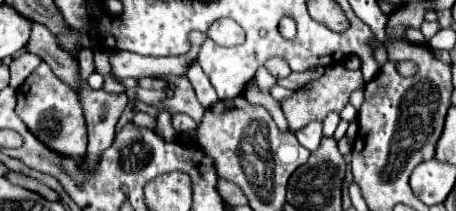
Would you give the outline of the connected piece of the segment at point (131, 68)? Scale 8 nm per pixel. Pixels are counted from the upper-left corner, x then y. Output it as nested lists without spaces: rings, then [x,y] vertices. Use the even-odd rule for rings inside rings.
[[[195,45],[189,49],[187,55],[181,57],[143,57],[129,51],[114,50],[110,53],[110,63],[115,77],[119,79],[143,79],[143,77],[173,77],[173,75],[185,75],[189,61],[197,57],[199,51],[195,51]]]

